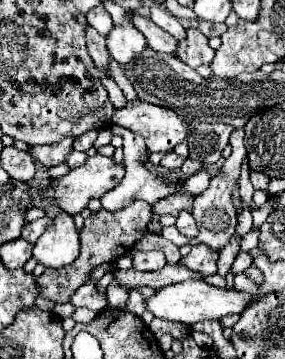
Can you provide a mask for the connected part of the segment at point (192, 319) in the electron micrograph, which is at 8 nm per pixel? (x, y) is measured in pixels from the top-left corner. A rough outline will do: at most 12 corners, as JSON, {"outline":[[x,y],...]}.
{"outline":[[205,280],[165,286],[149,298],[157,318],[195,324],[241,314],[251,294]]}

